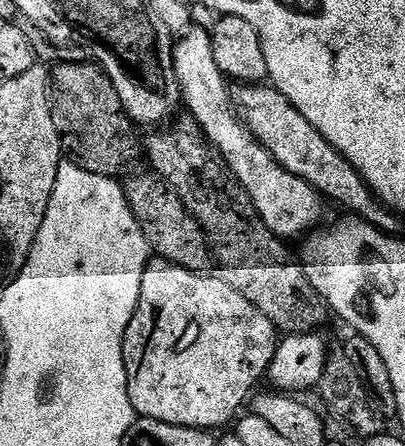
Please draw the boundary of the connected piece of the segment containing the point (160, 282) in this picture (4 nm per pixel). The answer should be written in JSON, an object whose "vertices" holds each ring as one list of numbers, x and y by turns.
{"vertices":[[157,258,151,259,146,265,144,278,140,282,138,309,134,311,134,317,124,338,126,373,128,374,128,398,132,402,135,413,143,420,168,422,172,426,200,428,203,430,222,428,230,419,232,419,231,421,235,419,234,411,246,399,246,403,251,399,252,393,259,387,257,384,264,380,264,377,269,373,270,363,280,343,278,329,274,327,271,320,264,318,264,314,260,314,260,310,256,310,256,306,252,306,252,302,248,302,248,298,244,298,244,294,240,294,240,290,232,290,232,286,228,286,226,280,219,278,217,275,214,275,215,277,210,275,201,272,189,272,172,262]]}

